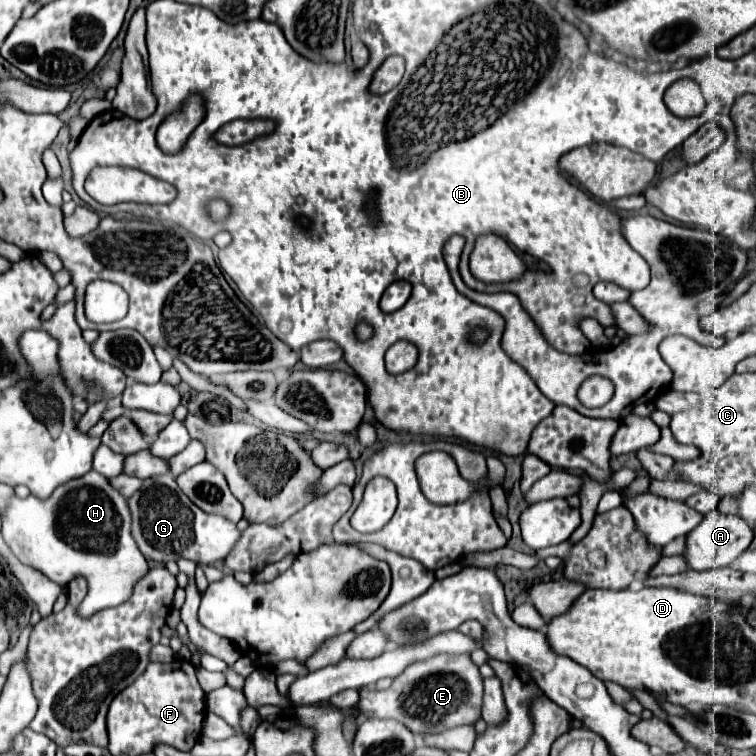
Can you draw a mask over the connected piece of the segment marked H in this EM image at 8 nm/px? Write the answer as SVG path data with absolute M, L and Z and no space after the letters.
M90 470L80 478L72 478L60 484L46 500L34 498L32 494L26 498L18 498L14 494L8 506L2 510L2 536L12 554L22 564L40 570L44 576L58 584L68 584L72 578L82 574L88 580L90 594L90 614L86 614L86 618L104 608L112 608L126 602L134 582L138 582L138 578L142 578L142 574L146 574L148 570L146 558L142 556L136 540L132 538L132 516L128 500L110 484L106 476L96 470Z

